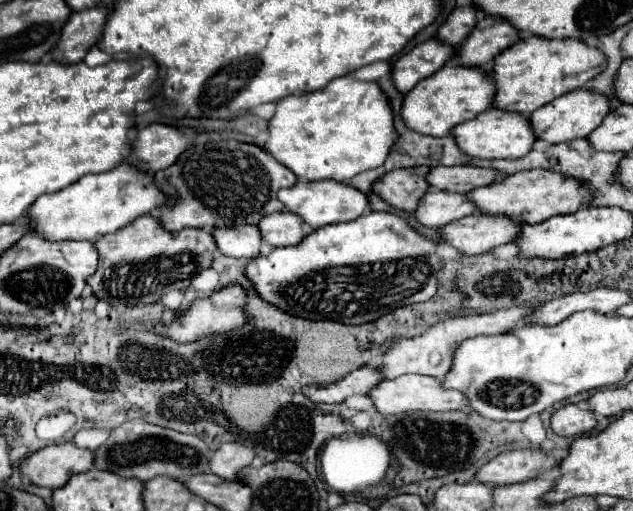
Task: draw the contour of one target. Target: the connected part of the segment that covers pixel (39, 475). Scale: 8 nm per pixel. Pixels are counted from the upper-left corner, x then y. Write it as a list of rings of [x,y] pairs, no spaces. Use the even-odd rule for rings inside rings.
[[[74,443],[48,445],[32,453],[22,463],[22,473],[32,483],[48,489],[58,489],[76,473],[90,471],[94,467],[94,451],[82,449]]]

